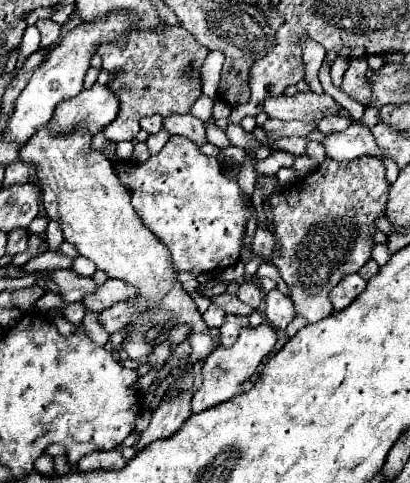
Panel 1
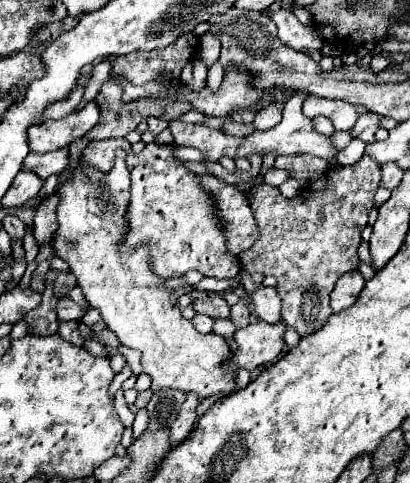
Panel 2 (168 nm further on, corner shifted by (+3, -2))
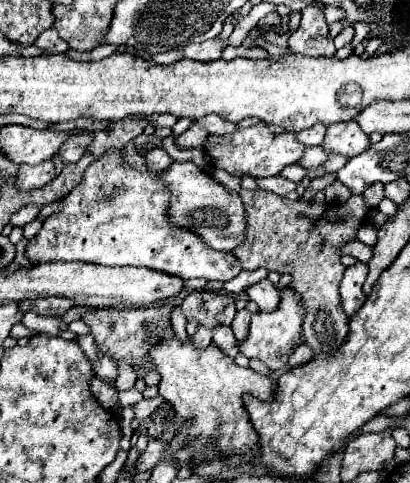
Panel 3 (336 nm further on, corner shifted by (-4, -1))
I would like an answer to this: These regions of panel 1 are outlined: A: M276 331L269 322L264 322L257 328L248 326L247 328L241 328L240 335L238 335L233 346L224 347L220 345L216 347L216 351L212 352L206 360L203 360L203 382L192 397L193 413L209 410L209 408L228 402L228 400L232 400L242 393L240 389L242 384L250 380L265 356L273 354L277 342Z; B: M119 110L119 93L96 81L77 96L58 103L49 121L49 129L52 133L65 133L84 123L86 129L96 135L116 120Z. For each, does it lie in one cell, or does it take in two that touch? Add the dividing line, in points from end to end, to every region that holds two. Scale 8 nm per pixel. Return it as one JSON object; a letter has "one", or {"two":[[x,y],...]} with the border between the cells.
{"A":"one","B":"one"}

